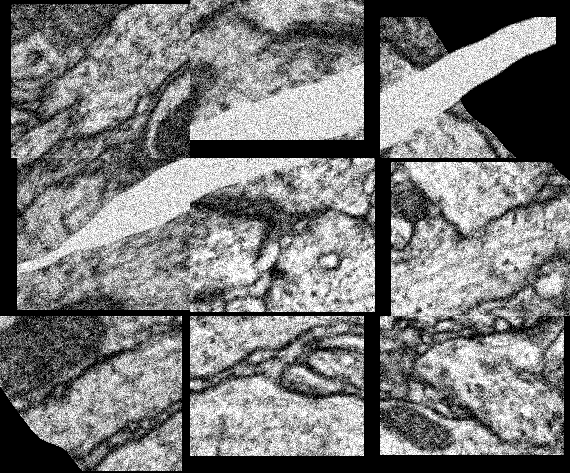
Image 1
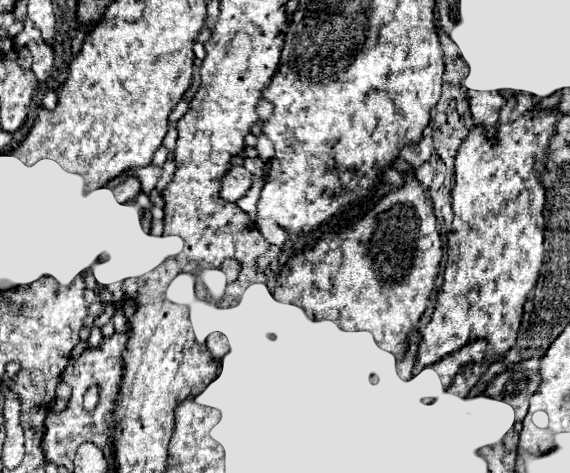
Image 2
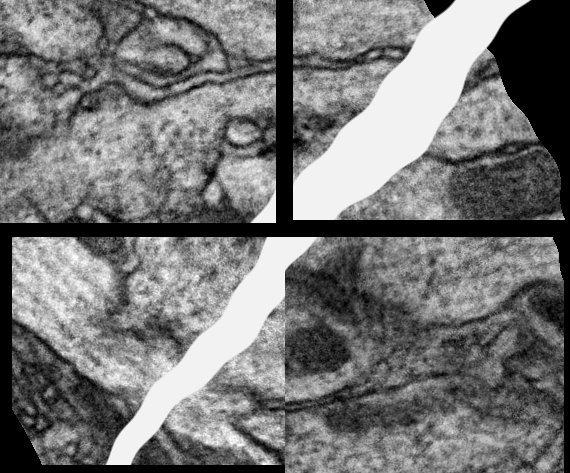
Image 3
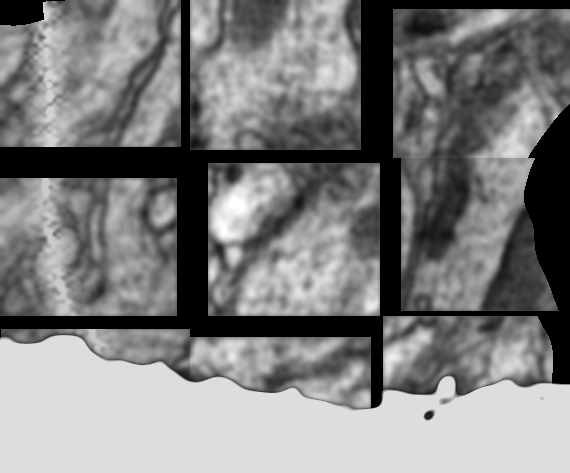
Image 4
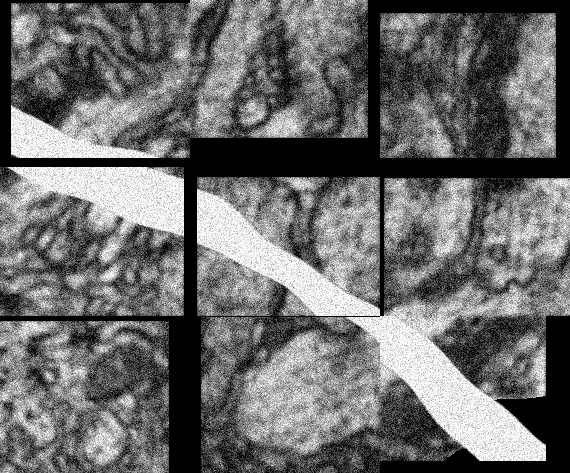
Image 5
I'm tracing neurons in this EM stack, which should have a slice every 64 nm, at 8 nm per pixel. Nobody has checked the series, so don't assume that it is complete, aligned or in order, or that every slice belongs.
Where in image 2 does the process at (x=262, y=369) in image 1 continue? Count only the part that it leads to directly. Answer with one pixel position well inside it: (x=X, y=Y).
(x=150, y=175)

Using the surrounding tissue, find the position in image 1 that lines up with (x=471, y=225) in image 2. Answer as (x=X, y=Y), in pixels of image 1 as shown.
(x=136, y=79)

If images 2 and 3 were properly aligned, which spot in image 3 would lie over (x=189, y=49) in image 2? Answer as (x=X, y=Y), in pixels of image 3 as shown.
(x=367, y=47)

